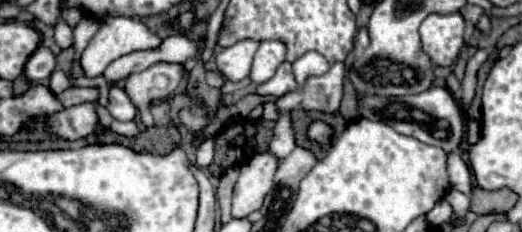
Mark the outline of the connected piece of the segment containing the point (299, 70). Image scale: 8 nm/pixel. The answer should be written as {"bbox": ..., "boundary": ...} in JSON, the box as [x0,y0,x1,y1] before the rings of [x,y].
{"bbox":[293,51,329,85],"boundary":[[[315,51],[305,53],[293,63],[293,75],[295,75],[297,85],[303,85],[309,75],[323,75],[327,71],[329,71],[329,63]]]}

